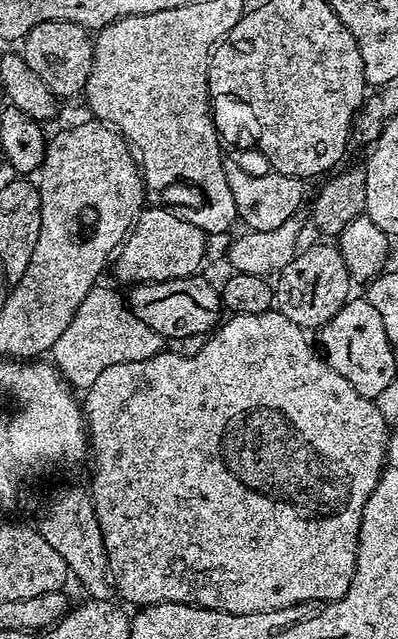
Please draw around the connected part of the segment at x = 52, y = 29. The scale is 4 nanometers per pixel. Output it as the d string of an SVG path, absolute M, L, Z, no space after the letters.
M47 21L38 23L22 39L22 56L30 68L34 70L42 83L50 87L50 91L58 99L83 94L86 83L90 79L92 60L94 59L94 37L89 30L78 23L65 21Z

